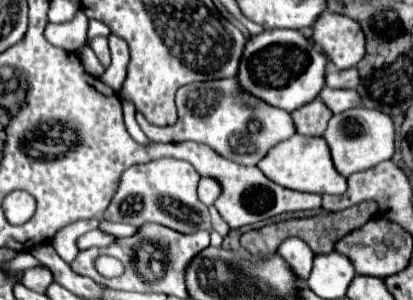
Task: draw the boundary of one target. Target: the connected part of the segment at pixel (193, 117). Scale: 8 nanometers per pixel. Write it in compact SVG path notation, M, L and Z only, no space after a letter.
M237 77L185 85L179 89L177 107L179 121L171 127L155 127L137 113L141 131L153 141L201 141L211 145L219 155L241 165L257 165L271 147L295 135L291 113L275 109L273 105L259 101L259 97L251 97L251 93L243 93Z

